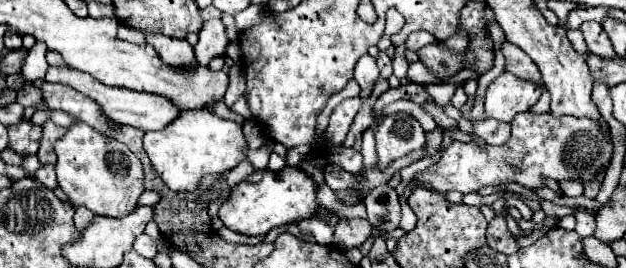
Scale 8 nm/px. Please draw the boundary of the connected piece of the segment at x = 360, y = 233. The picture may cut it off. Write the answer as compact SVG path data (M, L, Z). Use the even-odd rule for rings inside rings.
M343 219L341 225L335 227L335 239L333 245L341 251L359 247L361 243L365 243L373 233L373 227L367 219Z

